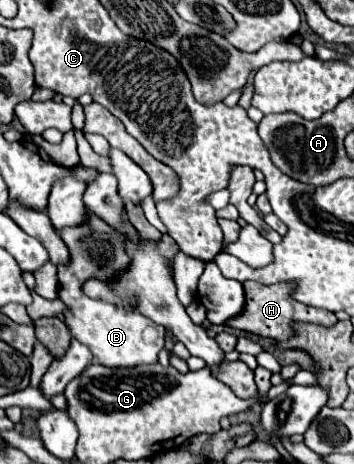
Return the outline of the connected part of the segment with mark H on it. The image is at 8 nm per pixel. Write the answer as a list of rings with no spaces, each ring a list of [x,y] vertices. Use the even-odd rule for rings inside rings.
[[[245,282],[245,298],[247,298],[247,314],[243,318],[235,318],[235,322],[227,322],[233,328],[255,332],[273,340],[287,340],[291,338],[291,322],[313,322],[313,324],[325,324],[333,326],[337,322],[337,316],[329,310],[315,310],[311,306],[303,306],[295,302],[287,294],[287,286],[283,284],[273,284],[273,286],[263,286],[257,282]]]

